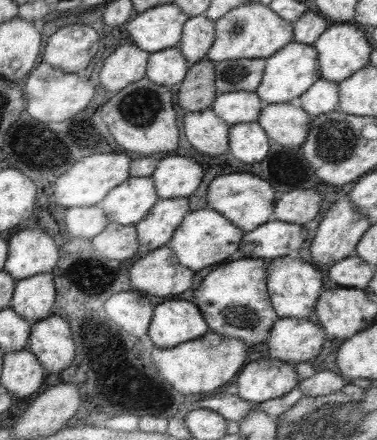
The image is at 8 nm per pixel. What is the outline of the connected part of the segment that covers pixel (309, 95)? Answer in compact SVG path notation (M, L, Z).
M321 77L299 97L297 102L313 117L337 109L340 106L338 82Z

